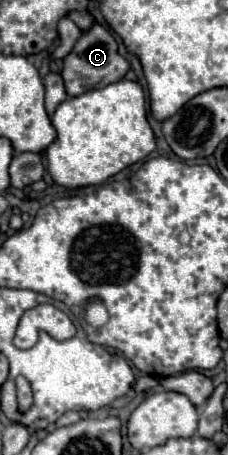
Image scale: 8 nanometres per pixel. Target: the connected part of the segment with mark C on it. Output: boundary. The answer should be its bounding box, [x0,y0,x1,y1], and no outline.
[62,26,130,96]

